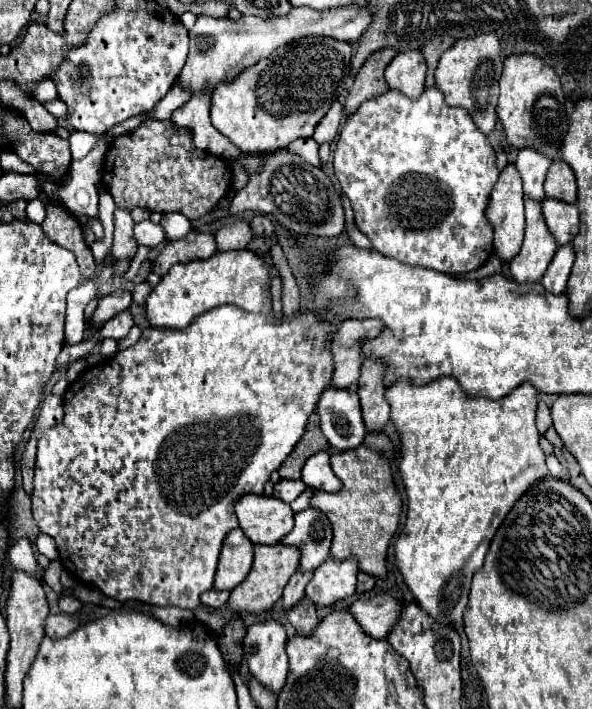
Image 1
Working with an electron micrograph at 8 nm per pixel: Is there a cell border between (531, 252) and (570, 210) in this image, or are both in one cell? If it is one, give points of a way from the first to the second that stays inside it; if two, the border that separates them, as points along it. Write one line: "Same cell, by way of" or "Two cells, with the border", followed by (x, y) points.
Two cells, with the border (541, 202), (541, 214), (544, 216), (545, 226), (551, 231), (553, 238), (556, 240), (556, 243), (558, 243), (559, 246)

